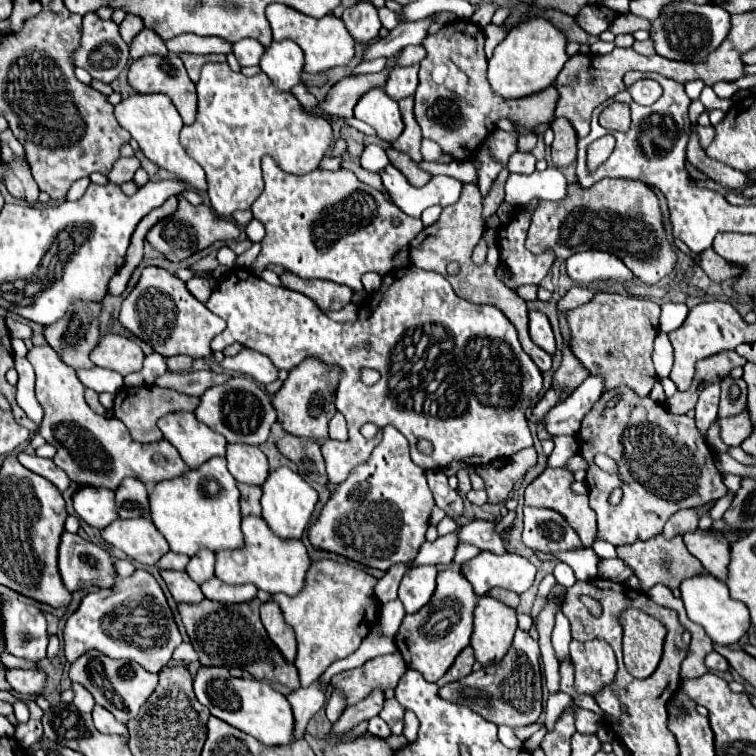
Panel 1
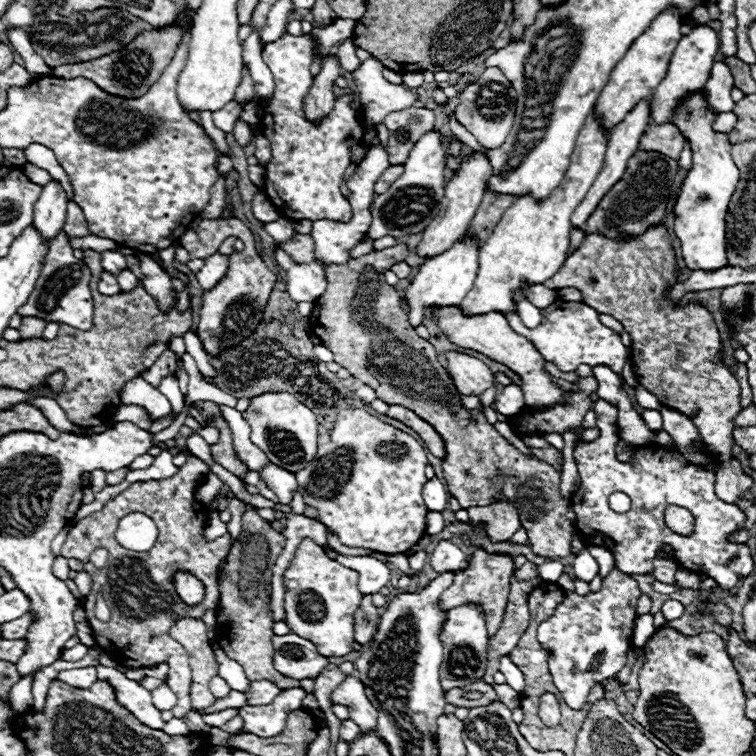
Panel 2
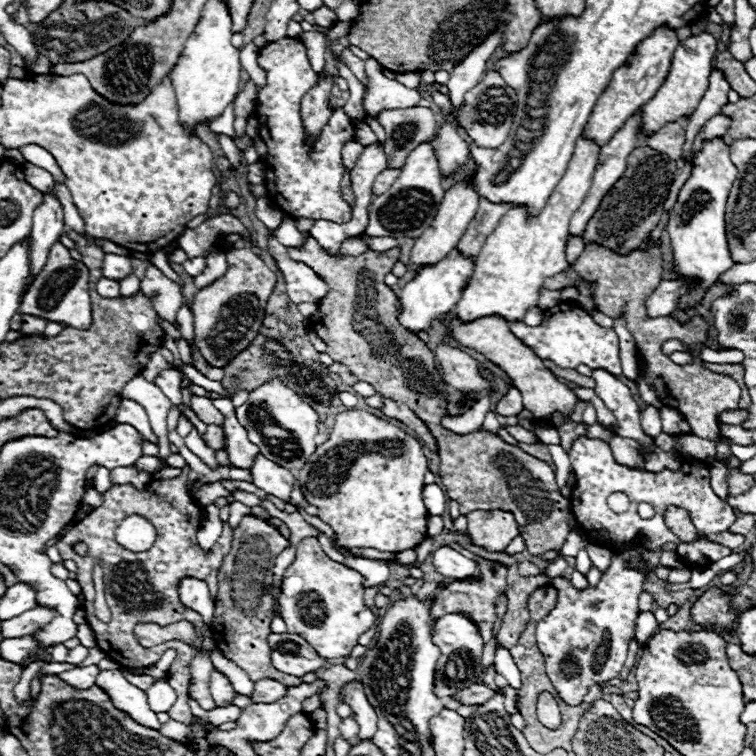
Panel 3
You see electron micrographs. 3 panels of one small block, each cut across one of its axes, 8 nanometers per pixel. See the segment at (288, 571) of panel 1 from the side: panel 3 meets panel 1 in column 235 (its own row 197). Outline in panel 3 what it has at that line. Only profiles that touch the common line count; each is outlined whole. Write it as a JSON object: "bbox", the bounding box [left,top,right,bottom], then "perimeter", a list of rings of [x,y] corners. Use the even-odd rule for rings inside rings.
{"bbox":[454,136,600,322],"perimeter":[[[580,136],[570,166],[546,202],[544,210],[528,222],[524,218],[524,208],[510,208],[506,212],[474,260],[470,286],[466,286],[462,298],[458,300],[458,306],[454,308],[460,322],[472,322],[484,316],[500,316],[508,318],[508,322],[520,322],[524,314],[538,304],[538,290],[542,282],[548,276],[560,274],[568,268],[568,262],[564,258],[568,222],[586,198],[598,152],[600,148],[594,142]]]}

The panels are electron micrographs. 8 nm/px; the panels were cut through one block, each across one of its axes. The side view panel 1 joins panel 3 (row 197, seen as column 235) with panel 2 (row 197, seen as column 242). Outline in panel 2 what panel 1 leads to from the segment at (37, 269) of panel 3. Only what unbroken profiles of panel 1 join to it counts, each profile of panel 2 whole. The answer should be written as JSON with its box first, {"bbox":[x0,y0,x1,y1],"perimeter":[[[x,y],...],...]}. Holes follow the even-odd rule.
{"bbox":[34,180,66,242],"perimeter":[[[50,180],[38,202],[34,208],[34,224],[38,226],[38,230],[42,230],[42,236],[50,242],[54,238],[54,234],[58,234],[58,230],[64,226],[66,220],[66,192],[60,186],[60,182]]]}

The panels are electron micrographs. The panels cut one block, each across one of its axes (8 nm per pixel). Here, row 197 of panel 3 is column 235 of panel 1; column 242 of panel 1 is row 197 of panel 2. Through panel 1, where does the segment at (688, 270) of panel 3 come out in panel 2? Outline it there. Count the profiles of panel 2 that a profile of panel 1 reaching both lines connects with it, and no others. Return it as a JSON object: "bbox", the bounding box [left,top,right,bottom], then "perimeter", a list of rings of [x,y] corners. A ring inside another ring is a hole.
{"bbox":[672,92,740,270],"perimeter":[[[706,92],[688,94],[676,104],[672,124],[684,134],[692,148],[692,168],[682,184],[676,202],[674,234],[680,238],[682,256],[688,268],[716,270],[726,266],[726,214],[730,198],[736,190],[740,170],[732,160],[732,144],[726,132],[714,132],[712,124],[718,118],[716,110],[706,106]]]}

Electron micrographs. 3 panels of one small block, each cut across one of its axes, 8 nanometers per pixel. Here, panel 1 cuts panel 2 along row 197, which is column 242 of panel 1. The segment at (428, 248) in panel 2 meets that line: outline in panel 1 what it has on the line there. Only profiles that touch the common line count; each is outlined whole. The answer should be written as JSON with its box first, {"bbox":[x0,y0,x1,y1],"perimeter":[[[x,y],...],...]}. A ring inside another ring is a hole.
{"bbox":[226,444,270,486],"perimeter":[[[228,444],[226,450],[230,474],[244,484],[262,486],[270,474],[268,458],[258,446],[250,444]]]}

